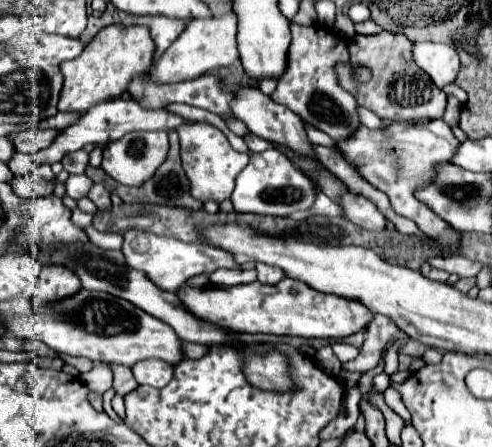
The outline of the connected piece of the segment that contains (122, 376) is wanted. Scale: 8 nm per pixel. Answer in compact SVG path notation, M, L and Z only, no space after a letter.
M113 364L111 368L113 368L113 376L115 376L115 380L113 380L113 390L115 390L117 394L125 396L125 394L131 392L135 386L139 386L139 384L135 382L133 374L131 374L131 368L119 366L119 364Z

